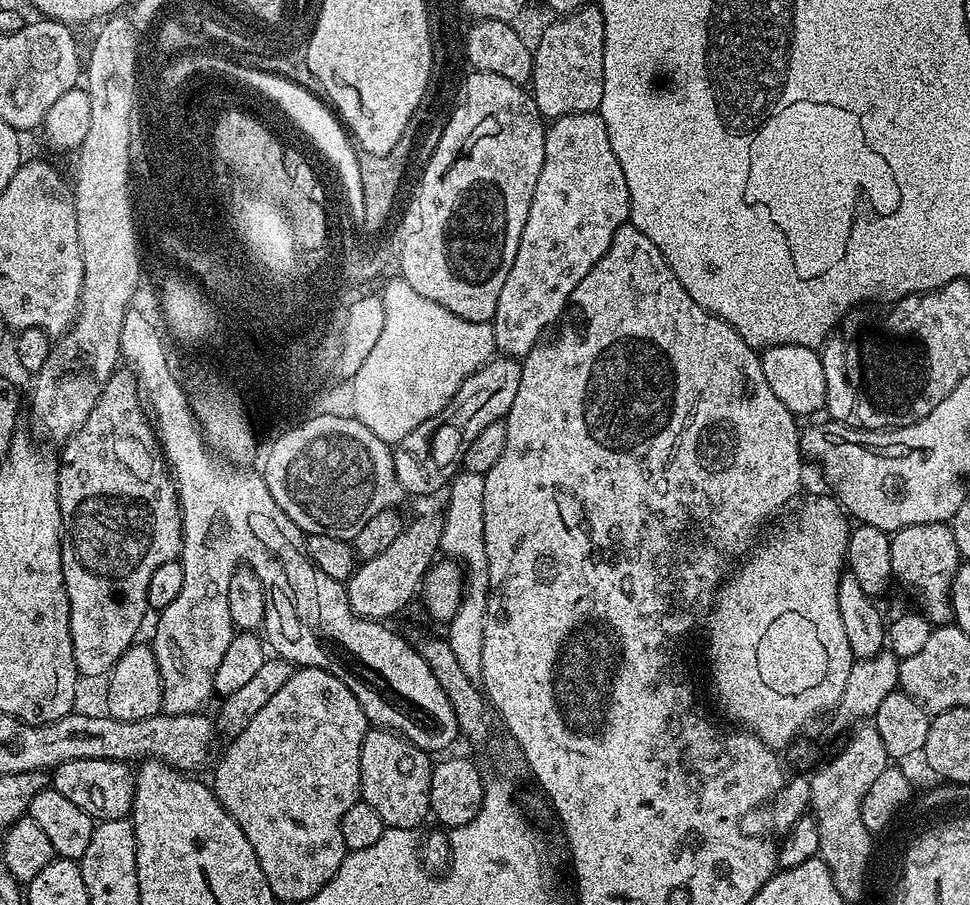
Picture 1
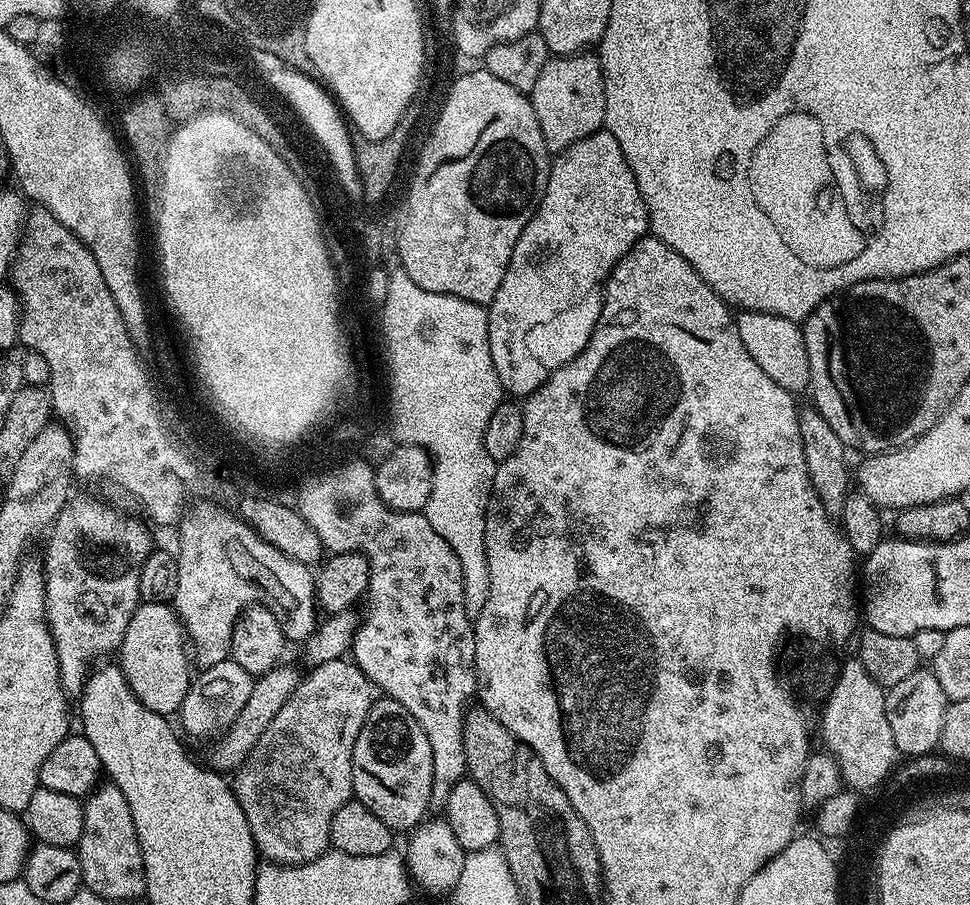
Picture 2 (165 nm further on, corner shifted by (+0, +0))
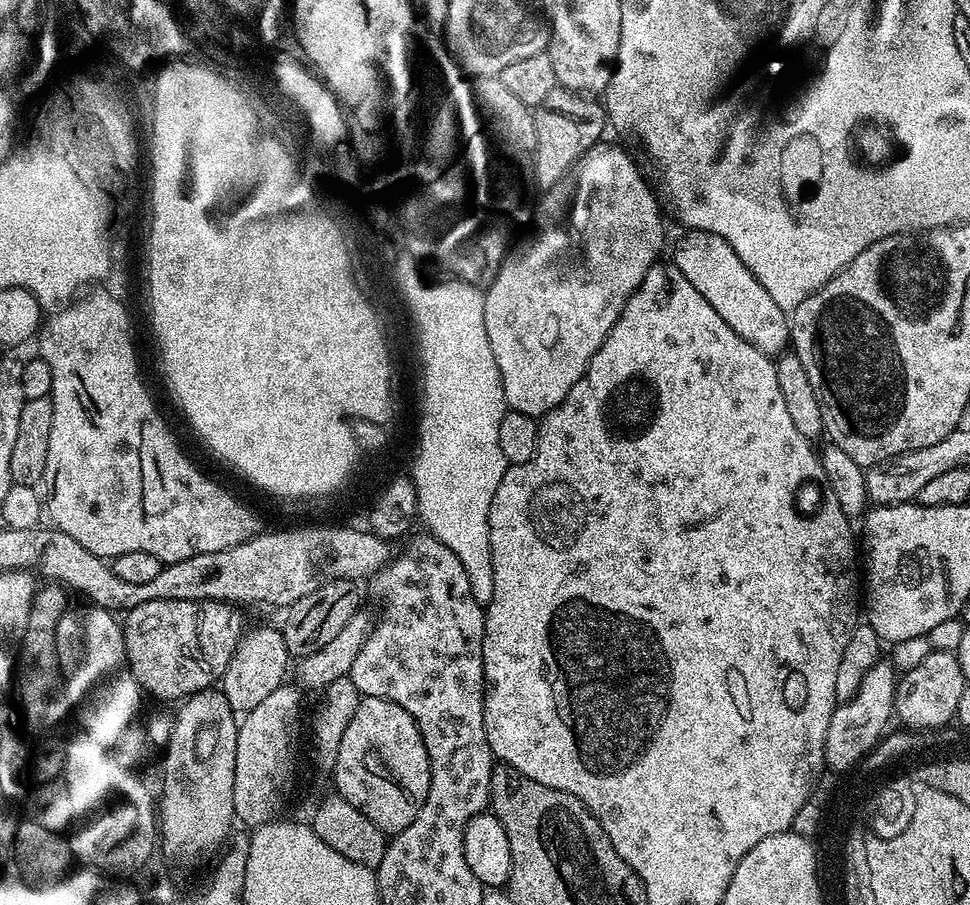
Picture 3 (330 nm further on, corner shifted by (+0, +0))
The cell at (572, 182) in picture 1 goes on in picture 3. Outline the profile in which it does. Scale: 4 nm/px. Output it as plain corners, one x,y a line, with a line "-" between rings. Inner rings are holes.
601,142
593,146
573,166
567,183
547,189
541,196
528,236
509,247
494,282
484,292
486,338
490,338
494,362
498,362
505,405
511,411
537,418
546,415
549,405
532,399
565,396
574,382
584,377
588,363
610,334
626,302
649,268
661,259
660,247
664,244
660,204
635,162
616,144

